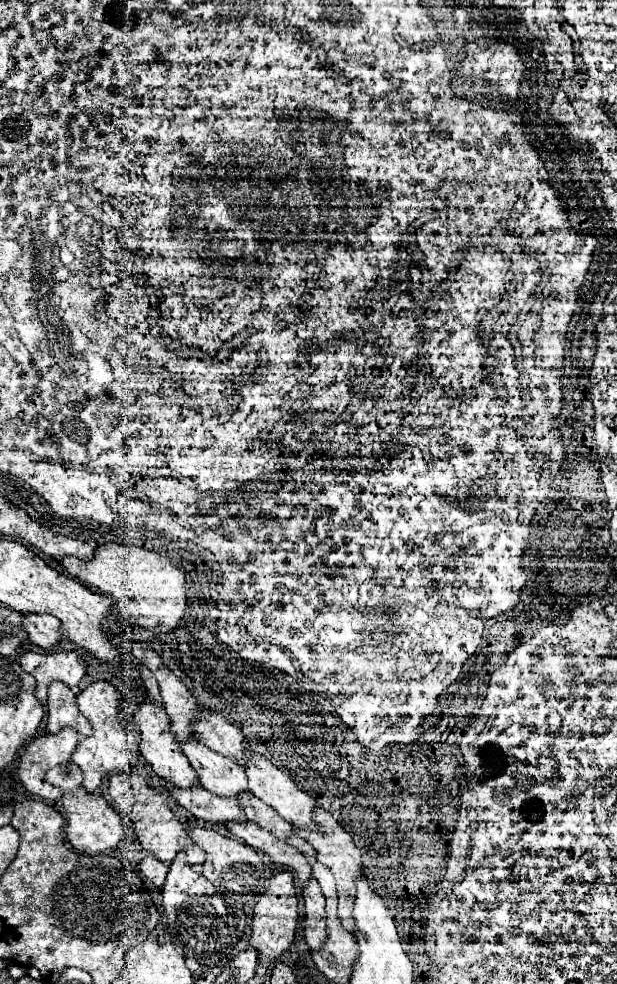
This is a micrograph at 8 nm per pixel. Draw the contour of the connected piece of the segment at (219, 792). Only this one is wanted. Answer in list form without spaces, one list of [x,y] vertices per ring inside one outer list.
[[[200,742],[180,744],[182,752],[188,756],[190,764],[200,774],[200,784],[220,798],[234,798],[242,792],[248,792],[248,776],[244,768]]]

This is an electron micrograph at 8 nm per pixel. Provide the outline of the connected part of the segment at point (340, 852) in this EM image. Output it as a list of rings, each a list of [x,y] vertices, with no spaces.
[[[316,808],[316,824],[320,826],[320,832],[314,830],[300,830],[296,828],[296,832],[300,832],[318,852],[318,862],[322,862],[324,866],[328,866],[336,878],[336,888],[338,888],[338,914],[342,920],[342,926],[348,932],[356,932],[356,922],[352,918],[352,908],[354,908],[354,900],[356,900],[356,882],[364,876],[364,864],[362,864],[362,852],[360,848],[354,844],[352,836],[322,808]]]

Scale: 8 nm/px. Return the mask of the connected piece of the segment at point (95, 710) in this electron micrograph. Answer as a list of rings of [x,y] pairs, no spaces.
[[[94,682],[88,688],[84,688],[78,696],[78,708],[84,716],[88,716],[94,732],[92,736],[84,738],[76,752],[72,754],[72,762],[82,768],[84,774],[84,788],[88,792],[94,792],[100,786],[102,776],[112,772],[122,772],[138,754],[140,744],[140,732],[136,726],[124,724],[118,716],[118,692],[110,682]]]

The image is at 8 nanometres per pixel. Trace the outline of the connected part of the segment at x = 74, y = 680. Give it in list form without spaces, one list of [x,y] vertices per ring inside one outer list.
[[[26,652],[20,658],[20,666],[32,674],[38,682],[36,686],[36,698],[40,702],[48,700],[48,684],[54,680],[60,680],[64,684],[78,686],[78,682],[84,676],[84,666],[78,660],[76,652]]]

